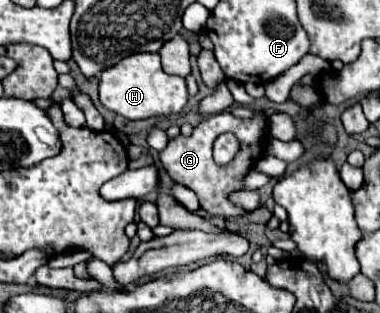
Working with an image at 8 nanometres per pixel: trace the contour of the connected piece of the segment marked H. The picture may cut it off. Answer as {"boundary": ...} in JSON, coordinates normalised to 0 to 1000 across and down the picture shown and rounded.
{"boundary":[[[366,166],[324,185],[287,224],[271,224],[261,243],[261,313],[266,332],[318,364],[334,383],[376,383],[397,371],[450,371],[471,364],[492,332],[492,268],[476,243],[445,243],[429,230],[418,173]]]}

